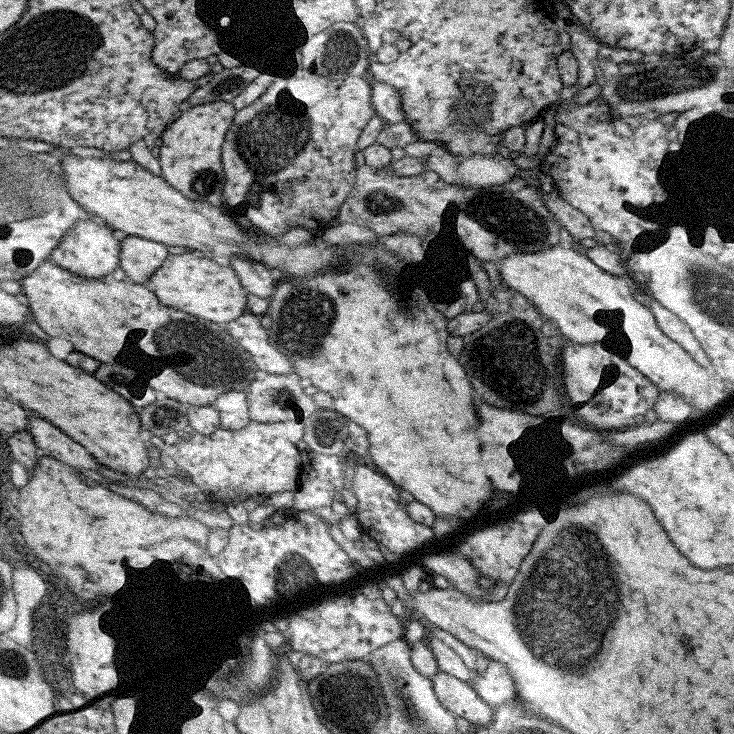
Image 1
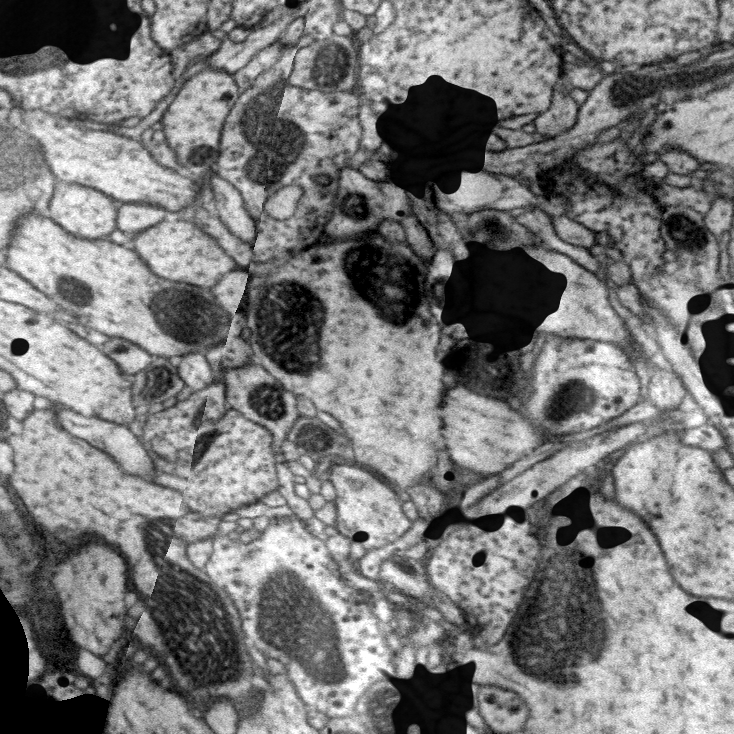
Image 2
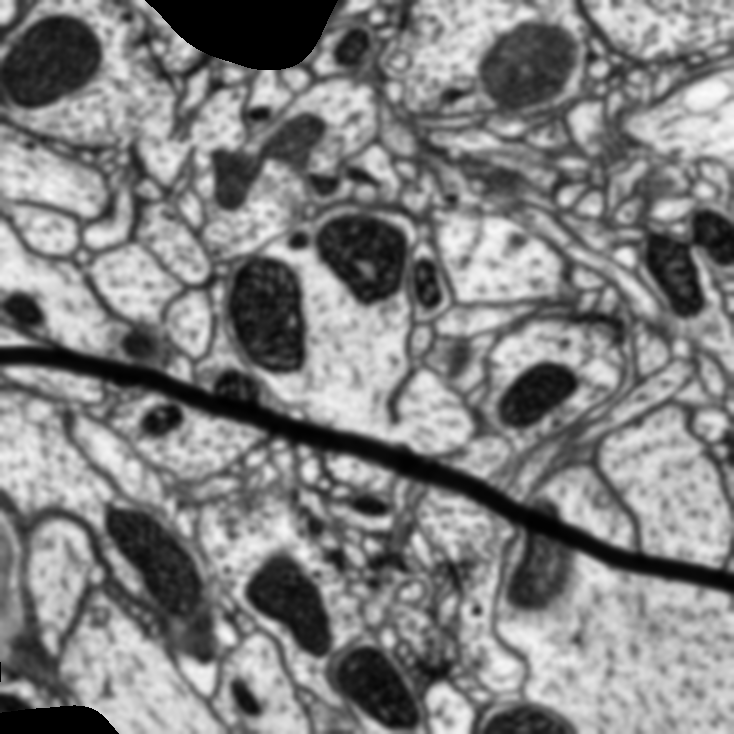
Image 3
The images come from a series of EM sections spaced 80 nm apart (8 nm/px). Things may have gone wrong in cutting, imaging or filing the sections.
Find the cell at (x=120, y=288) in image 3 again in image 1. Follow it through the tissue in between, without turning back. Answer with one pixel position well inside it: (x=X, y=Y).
(x=213, y=293)

